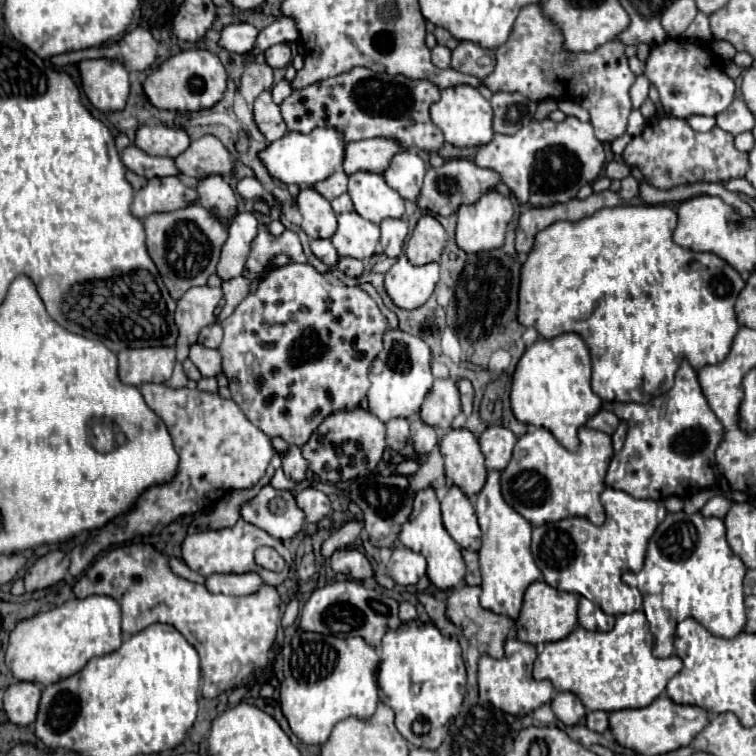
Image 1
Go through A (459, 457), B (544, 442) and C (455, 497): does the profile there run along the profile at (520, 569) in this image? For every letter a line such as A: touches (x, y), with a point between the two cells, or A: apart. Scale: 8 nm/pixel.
A: touches (482, 486)
B: touches (511, 505)
C: touches (478, 524)

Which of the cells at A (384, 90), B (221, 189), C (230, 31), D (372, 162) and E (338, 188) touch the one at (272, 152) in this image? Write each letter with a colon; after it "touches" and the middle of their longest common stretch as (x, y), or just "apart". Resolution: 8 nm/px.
A: touches (321, 127)
B: apart
C: apart
D: touches (344, 155)
E: touches (326, 177)

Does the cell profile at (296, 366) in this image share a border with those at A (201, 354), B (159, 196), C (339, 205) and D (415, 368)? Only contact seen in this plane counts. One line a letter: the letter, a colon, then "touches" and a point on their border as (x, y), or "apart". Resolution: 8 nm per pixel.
A: touches (221, 359)
B: apart
C: apart
D: touches (372, 362)

